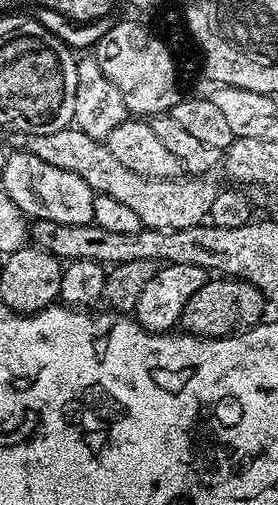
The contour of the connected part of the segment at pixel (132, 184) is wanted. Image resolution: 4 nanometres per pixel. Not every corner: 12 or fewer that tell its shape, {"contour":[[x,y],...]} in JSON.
{"contour":[[66,128],[27,134],[24,149],[83,176],[146,230],[200,226],[209,176],[148,178],[108,145]]}

